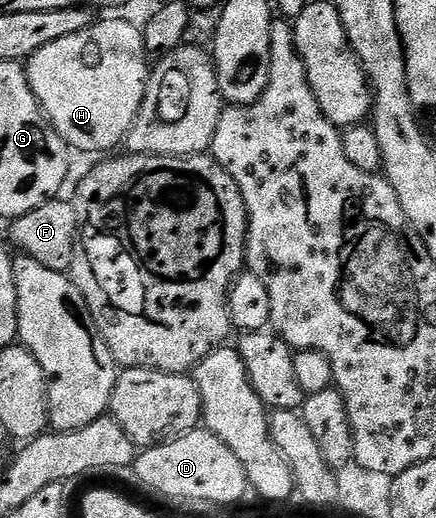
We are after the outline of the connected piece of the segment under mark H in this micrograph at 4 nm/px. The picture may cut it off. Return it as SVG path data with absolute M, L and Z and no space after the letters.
M120 18L102 20L77 34L69 34L69 38L57 38L57 42L41 46L41 50L34 52L26 61L25 67L33 94L64 142L72 149L107 154L115 150L110 148L118 144L120 147L126 141L127 132L141 110L149 79L149 55L143 47L143 33L139 26Z

